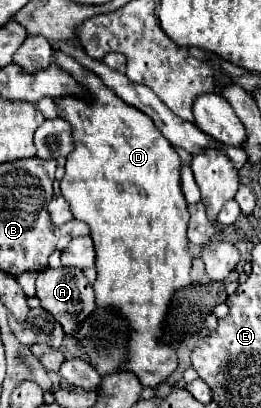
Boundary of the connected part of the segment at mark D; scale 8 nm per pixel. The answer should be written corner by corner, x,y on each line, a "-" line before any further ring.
55,50
55,62
65,68
75,80
91,92
91,100
75,100
71,96
57,98
61,116
73,126
75,150
67,156
65,176
61,180
61,194
71,204
73,218
83,220
91,228
91,238
95,242
95,268
97,280
93,284
97,306
117,308
125,320
129,320
129,360
125,360
125,370
139,376
145,388
157,388
167,380
177,368
177,354
169,344
159,342
165,328
165,318
173,294
179,288
193,284
191,262
193,256
187,250
187,224
189,212
179,186
179,156
161,136
153,120
139,112
137,108
125,104
115,96
99,76
87,72
71,56

